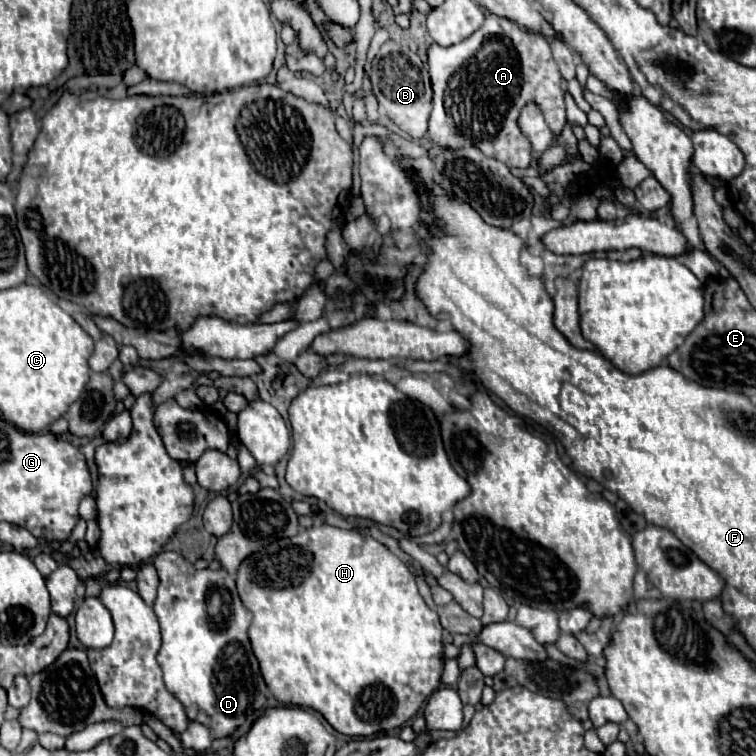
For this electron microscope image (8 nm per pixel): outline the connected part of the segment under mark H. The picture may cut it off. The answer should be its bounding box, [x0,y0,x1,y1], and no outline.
[237,524,445,736]

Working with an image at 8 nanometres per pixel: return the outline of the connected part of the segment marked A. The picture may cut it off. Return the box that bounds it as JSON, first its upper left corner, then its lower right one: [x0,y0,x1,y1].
[427,14,565,166]

